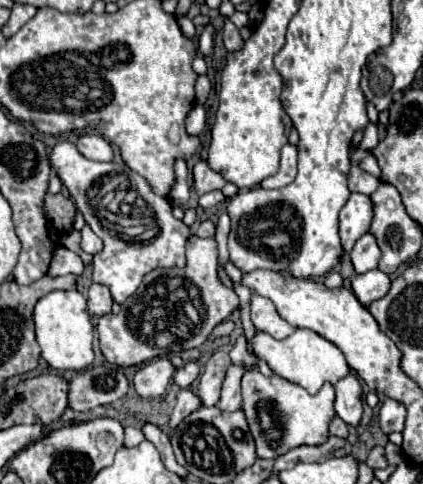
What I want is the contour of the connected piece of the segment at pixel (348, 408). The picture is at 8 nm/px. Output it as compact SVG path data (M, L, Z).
M348 374L336 382L336 412L346 424L357 427L363 414L363 391L358 376Z

